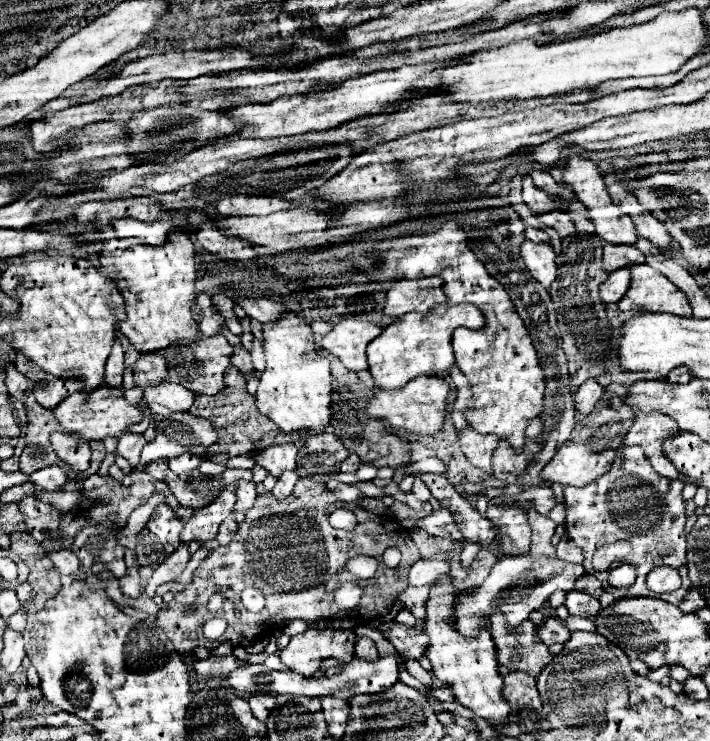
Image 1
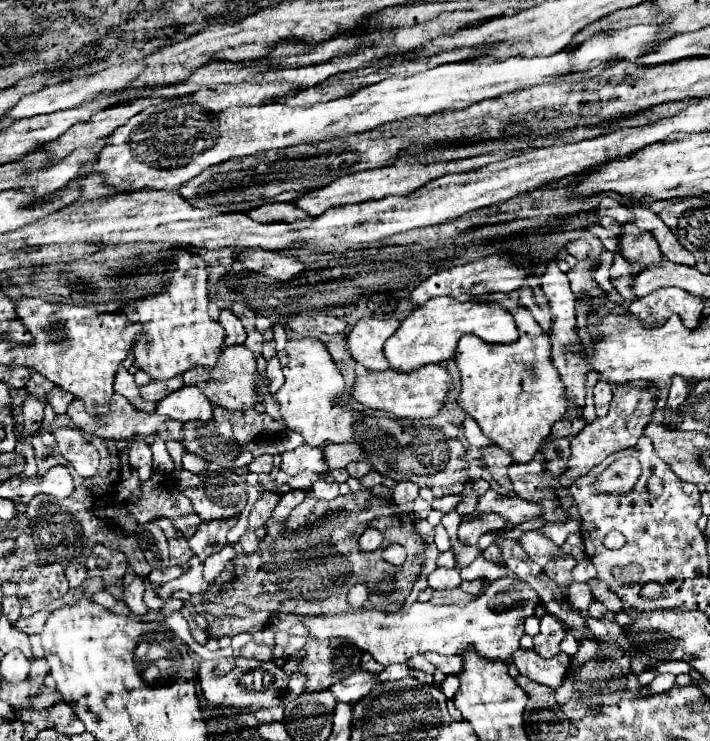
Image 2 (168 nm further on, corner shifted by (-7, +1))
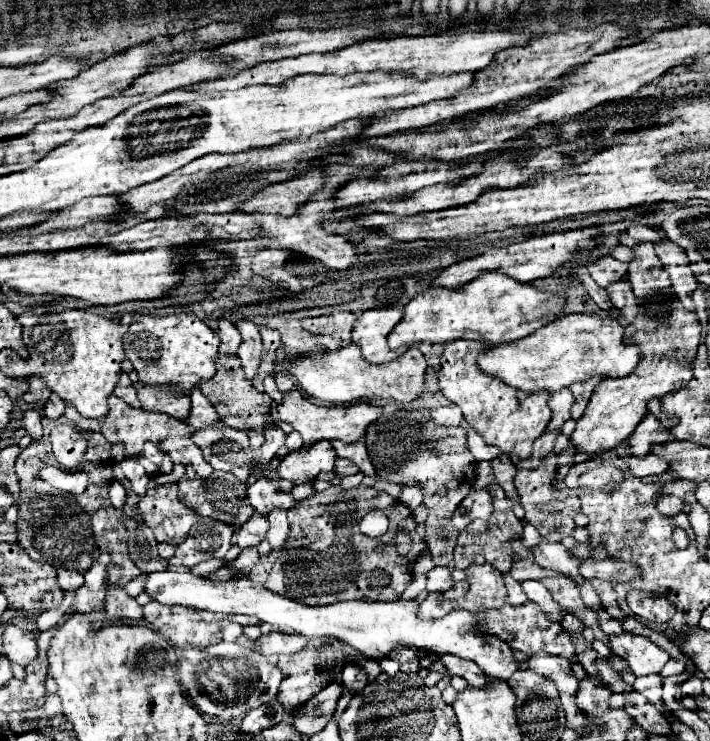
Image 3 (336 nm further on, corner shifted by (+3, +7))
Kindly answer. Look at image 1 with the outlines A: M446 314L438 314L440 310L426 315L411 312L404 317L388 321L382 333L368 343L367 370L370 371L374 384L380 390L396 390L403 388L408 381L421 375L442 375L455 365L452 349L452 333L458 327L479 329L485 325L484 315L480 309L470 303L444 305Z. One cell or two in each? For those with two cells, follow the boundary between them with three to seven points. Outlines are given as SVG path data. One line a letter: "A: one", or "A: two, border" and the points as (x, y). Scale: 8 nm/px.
A: one

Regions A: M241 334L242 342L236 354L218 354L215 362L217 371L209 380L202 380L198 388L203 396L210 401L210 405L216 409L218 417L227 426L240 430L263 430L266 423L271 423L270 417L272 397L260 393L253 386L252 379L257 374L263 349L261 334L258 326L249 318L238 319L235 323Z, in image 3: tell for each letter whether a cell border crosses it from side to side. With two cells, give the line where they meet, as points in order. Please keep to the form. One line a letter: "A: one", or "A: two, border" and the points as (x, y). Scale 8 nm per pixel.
A: two, border (236, 354), (242, 371), (251, 380)

